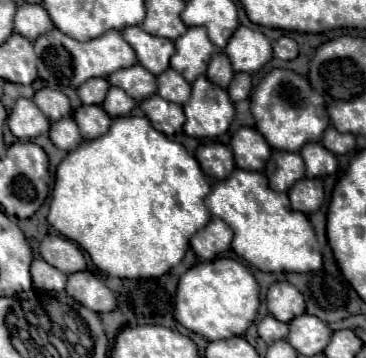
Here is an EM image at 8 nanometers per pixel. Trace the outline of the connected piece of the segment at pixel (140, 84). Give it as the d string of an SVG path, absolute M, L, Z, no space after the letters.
M141 64L113 72L109 76L109 84L123 88L137 102L141 102L141 100L145 100L157 92L157 78Z

